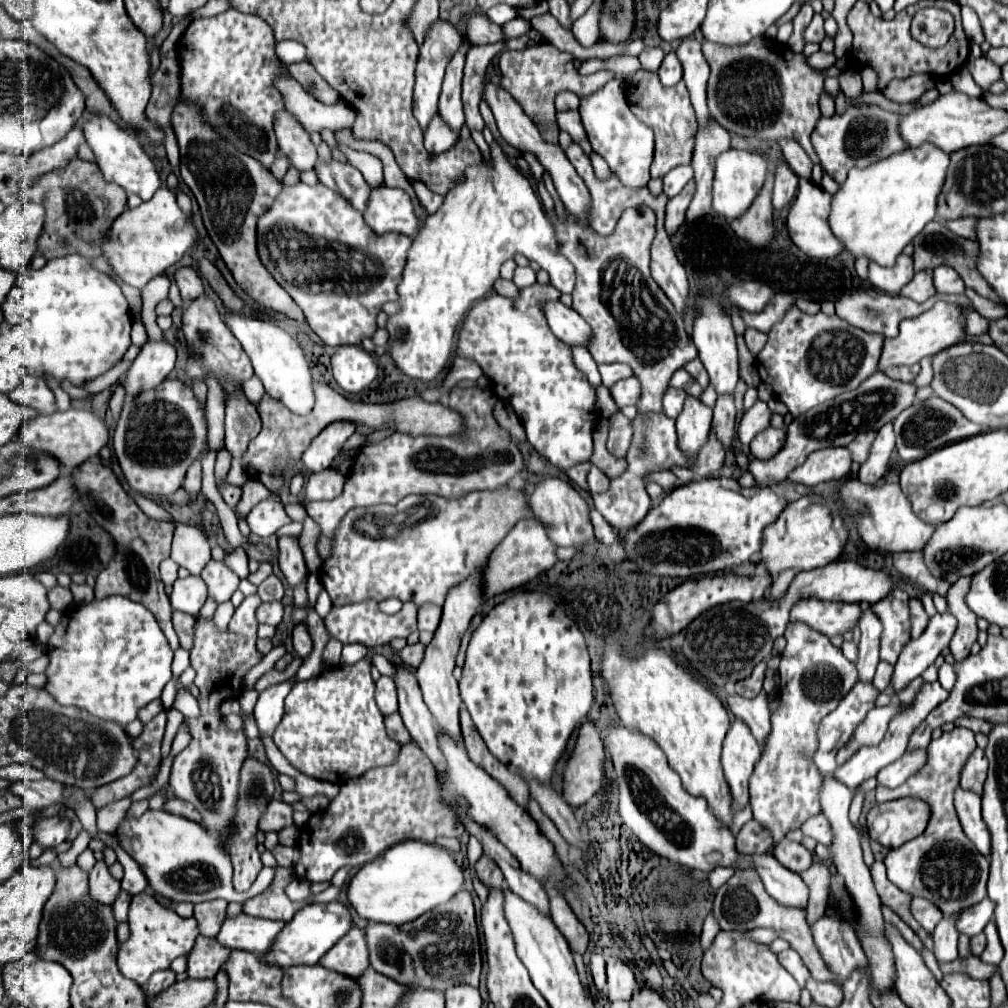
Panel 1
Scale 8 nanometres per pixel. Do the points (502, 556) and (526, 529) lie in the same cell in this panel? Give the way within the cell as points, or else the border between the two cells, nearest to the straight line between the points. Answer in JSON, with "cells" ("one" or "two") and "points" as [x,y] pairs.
{"cells":"one","points":[[509,541]]}

